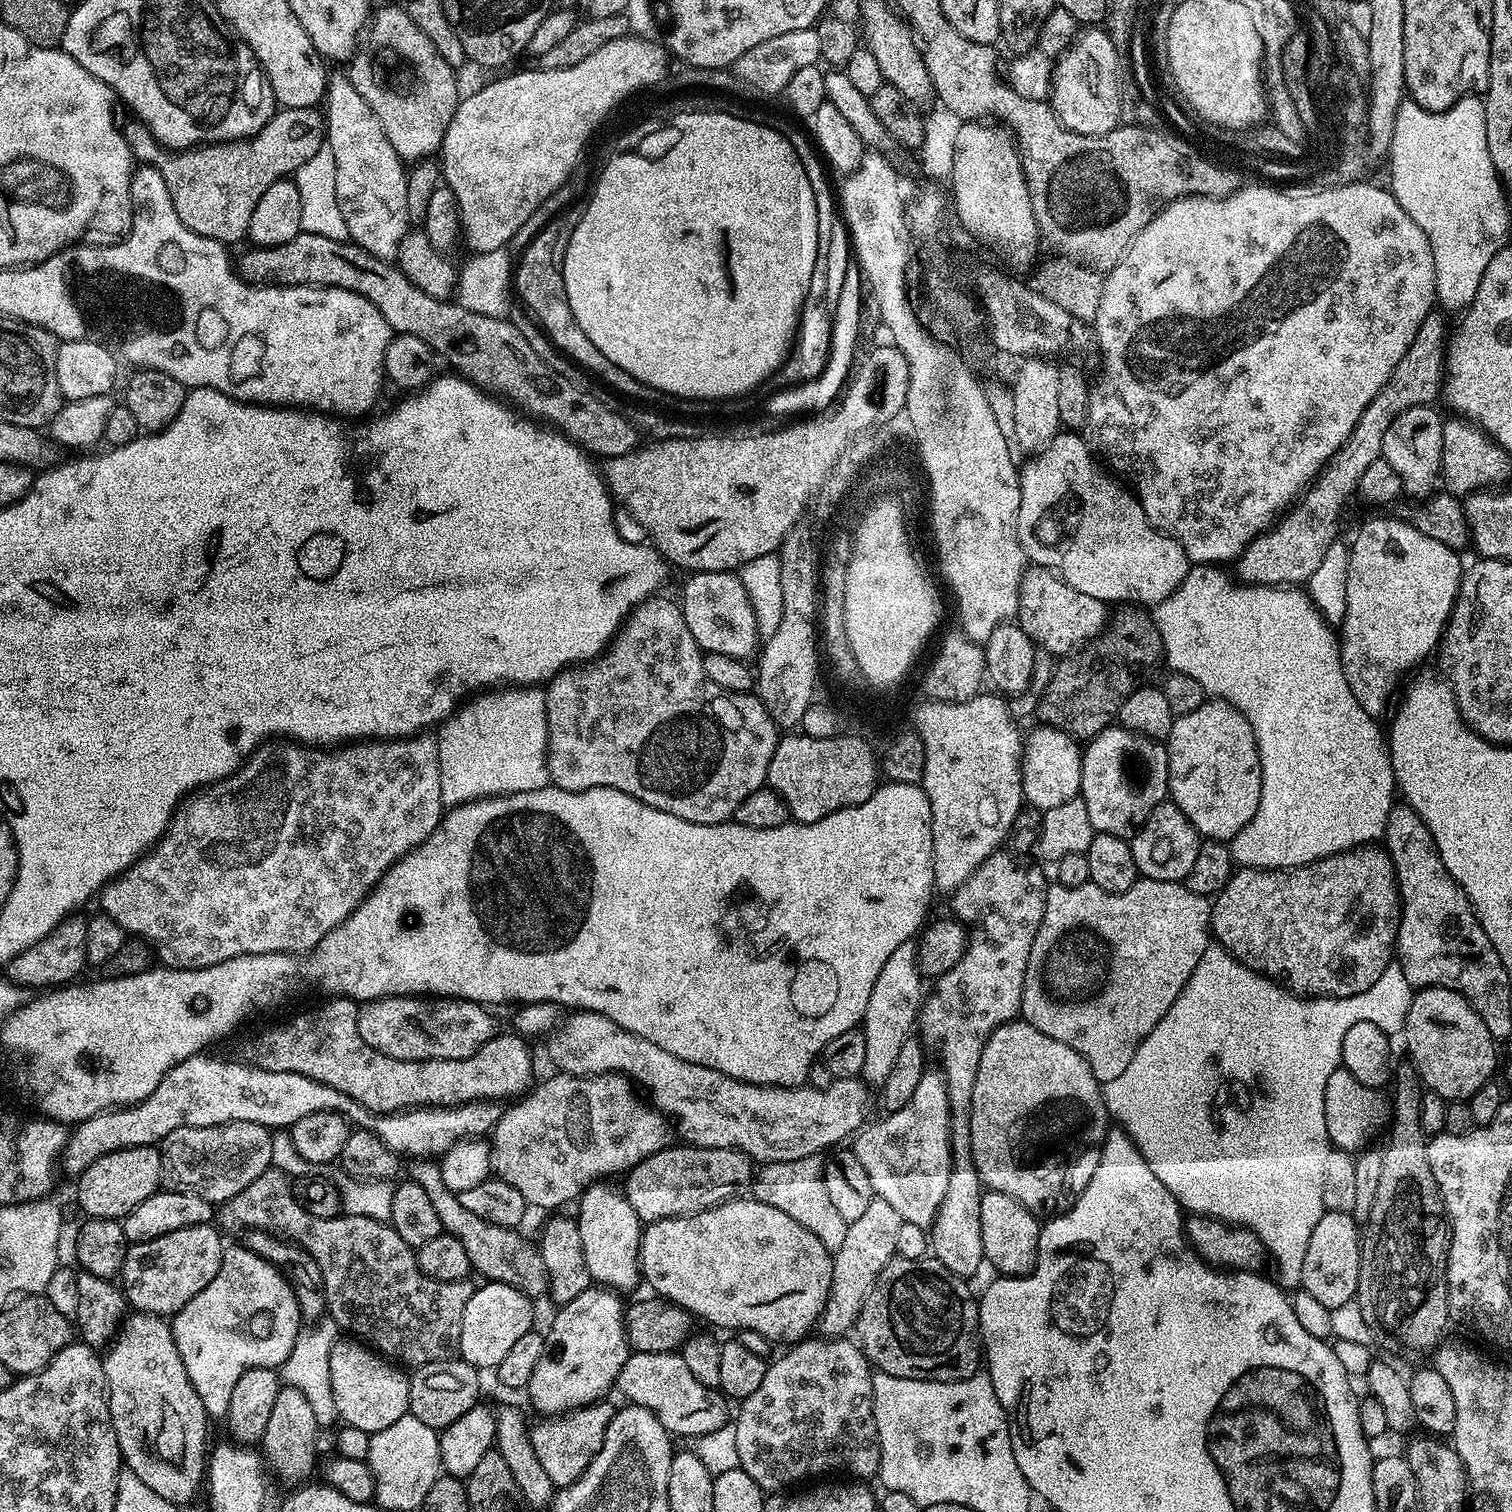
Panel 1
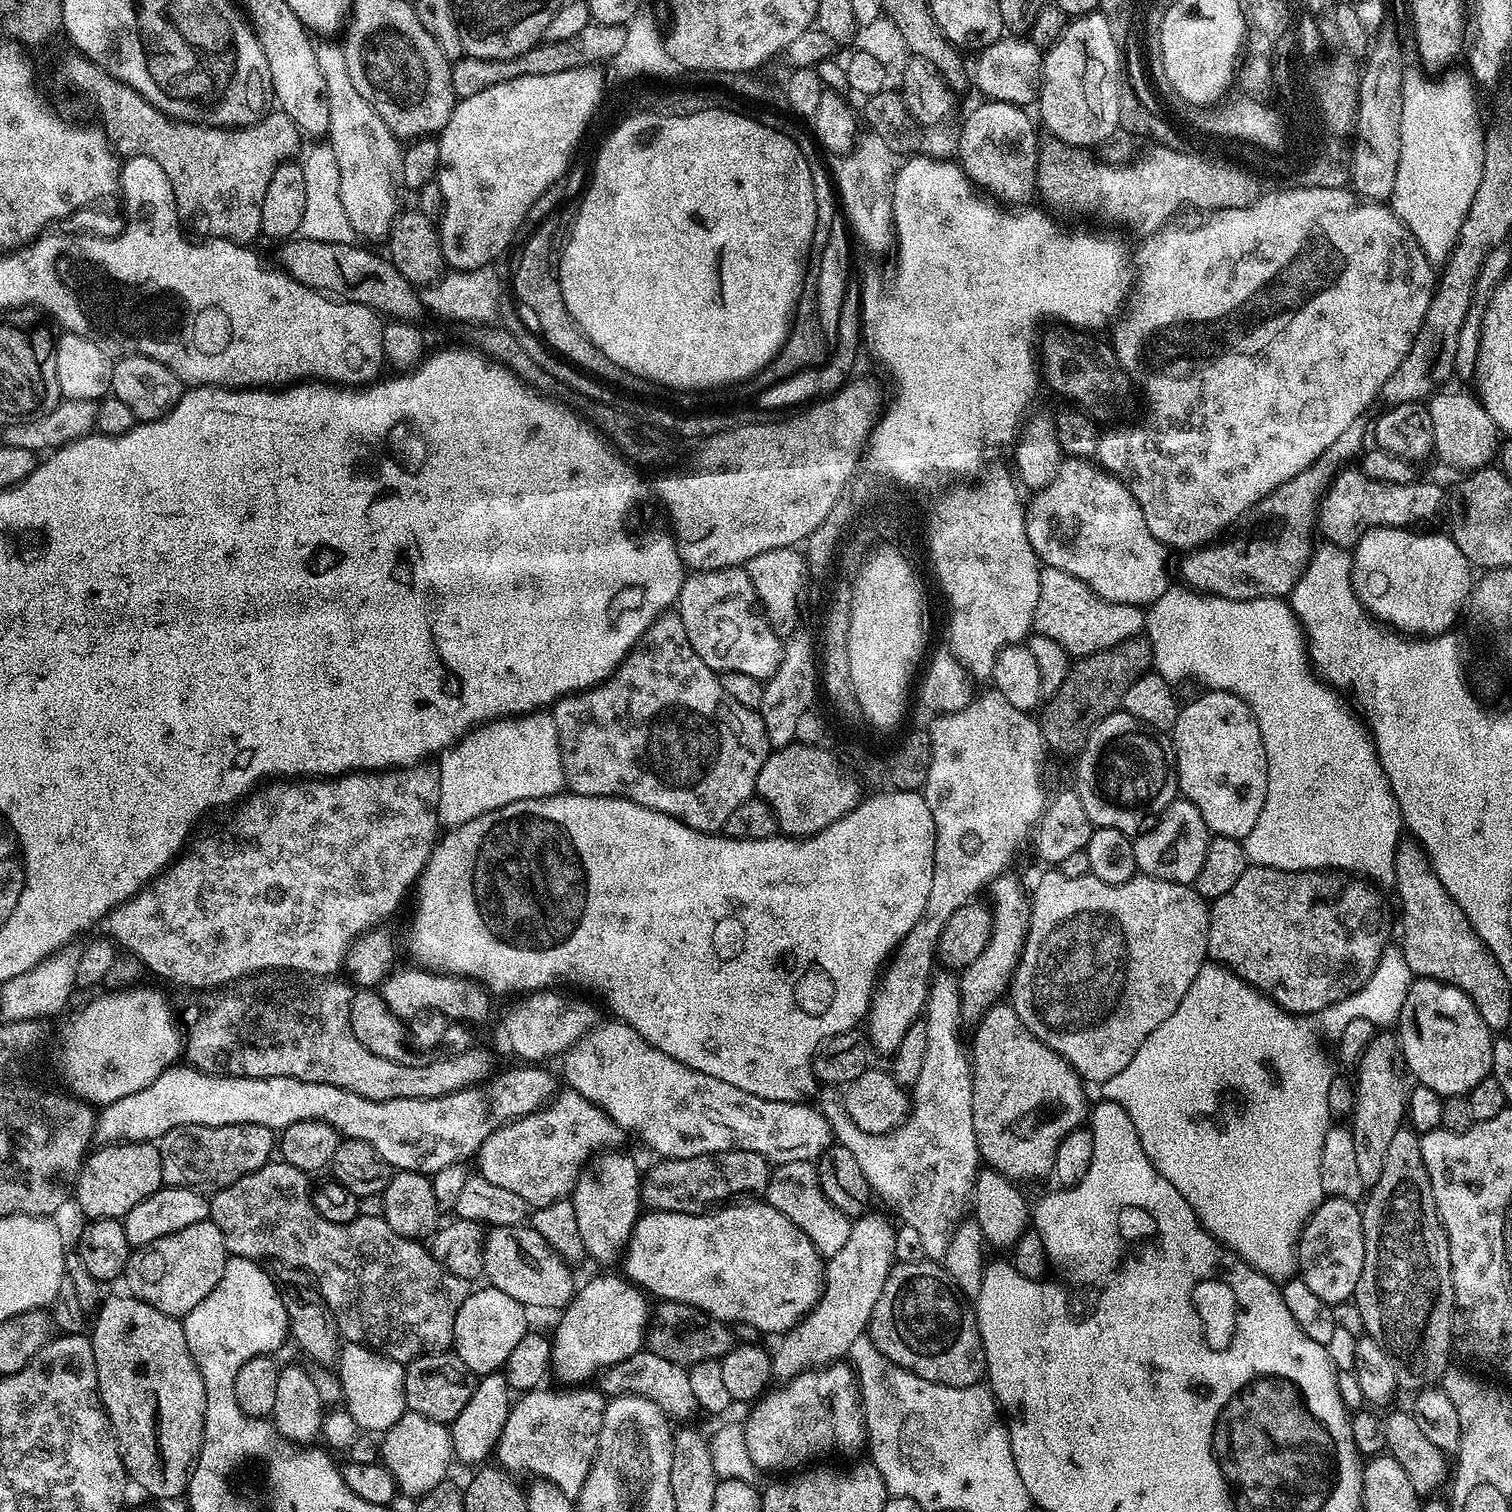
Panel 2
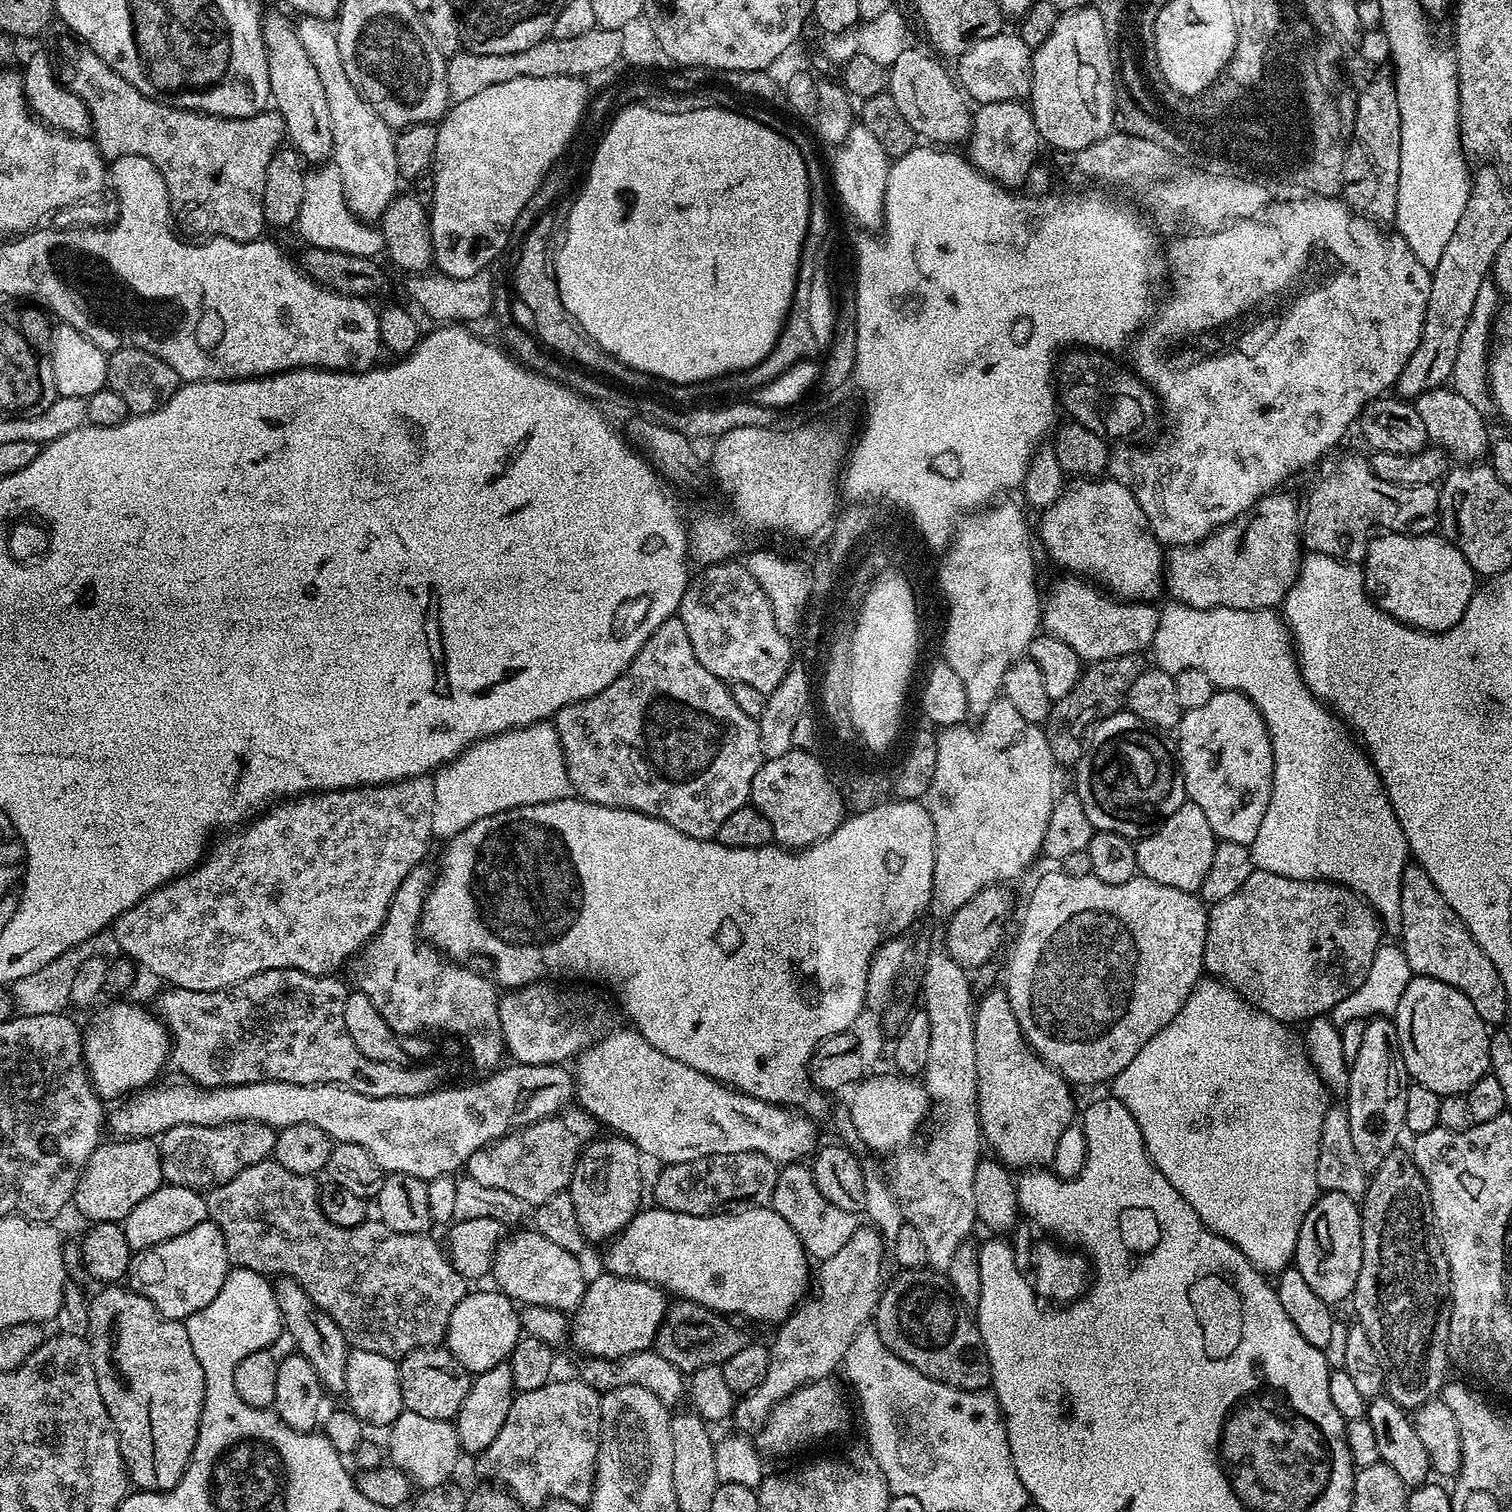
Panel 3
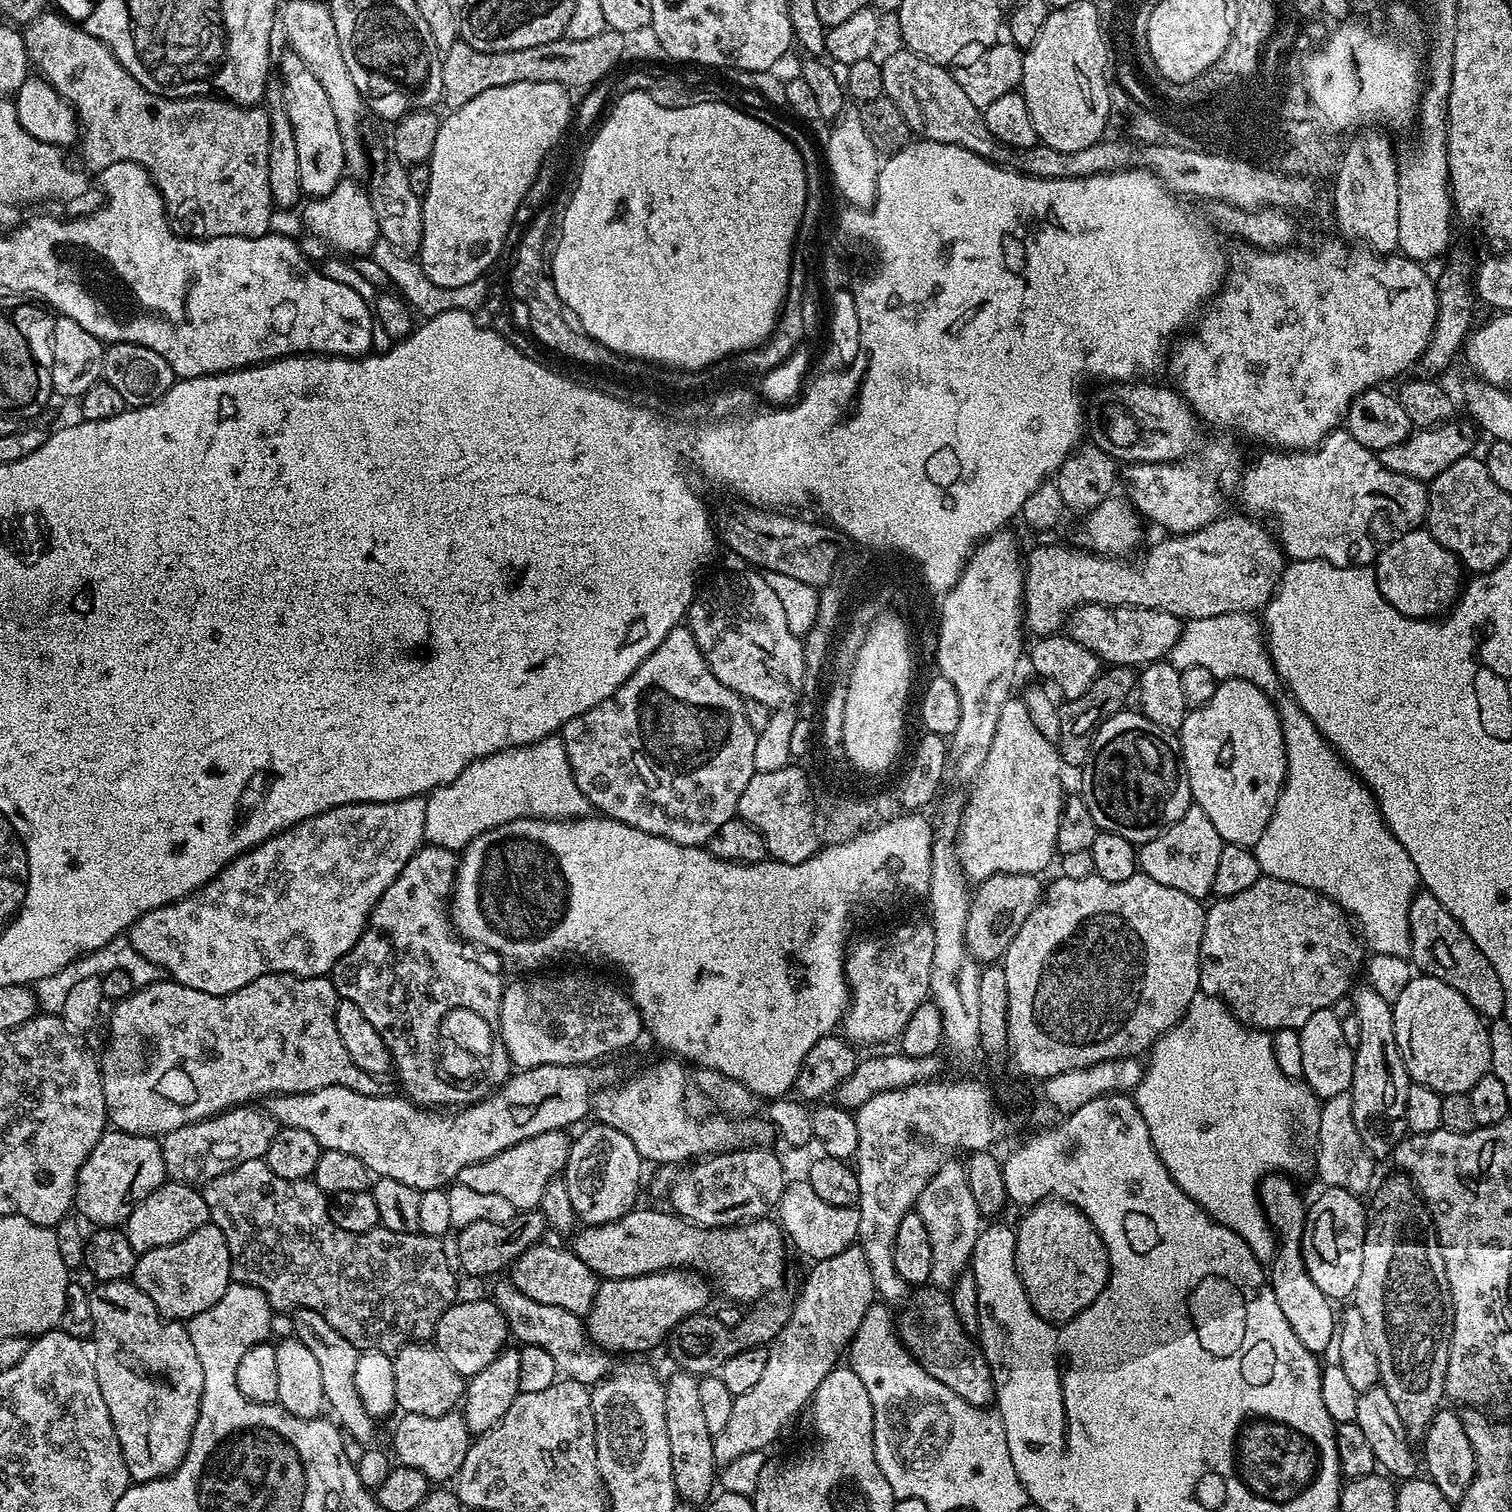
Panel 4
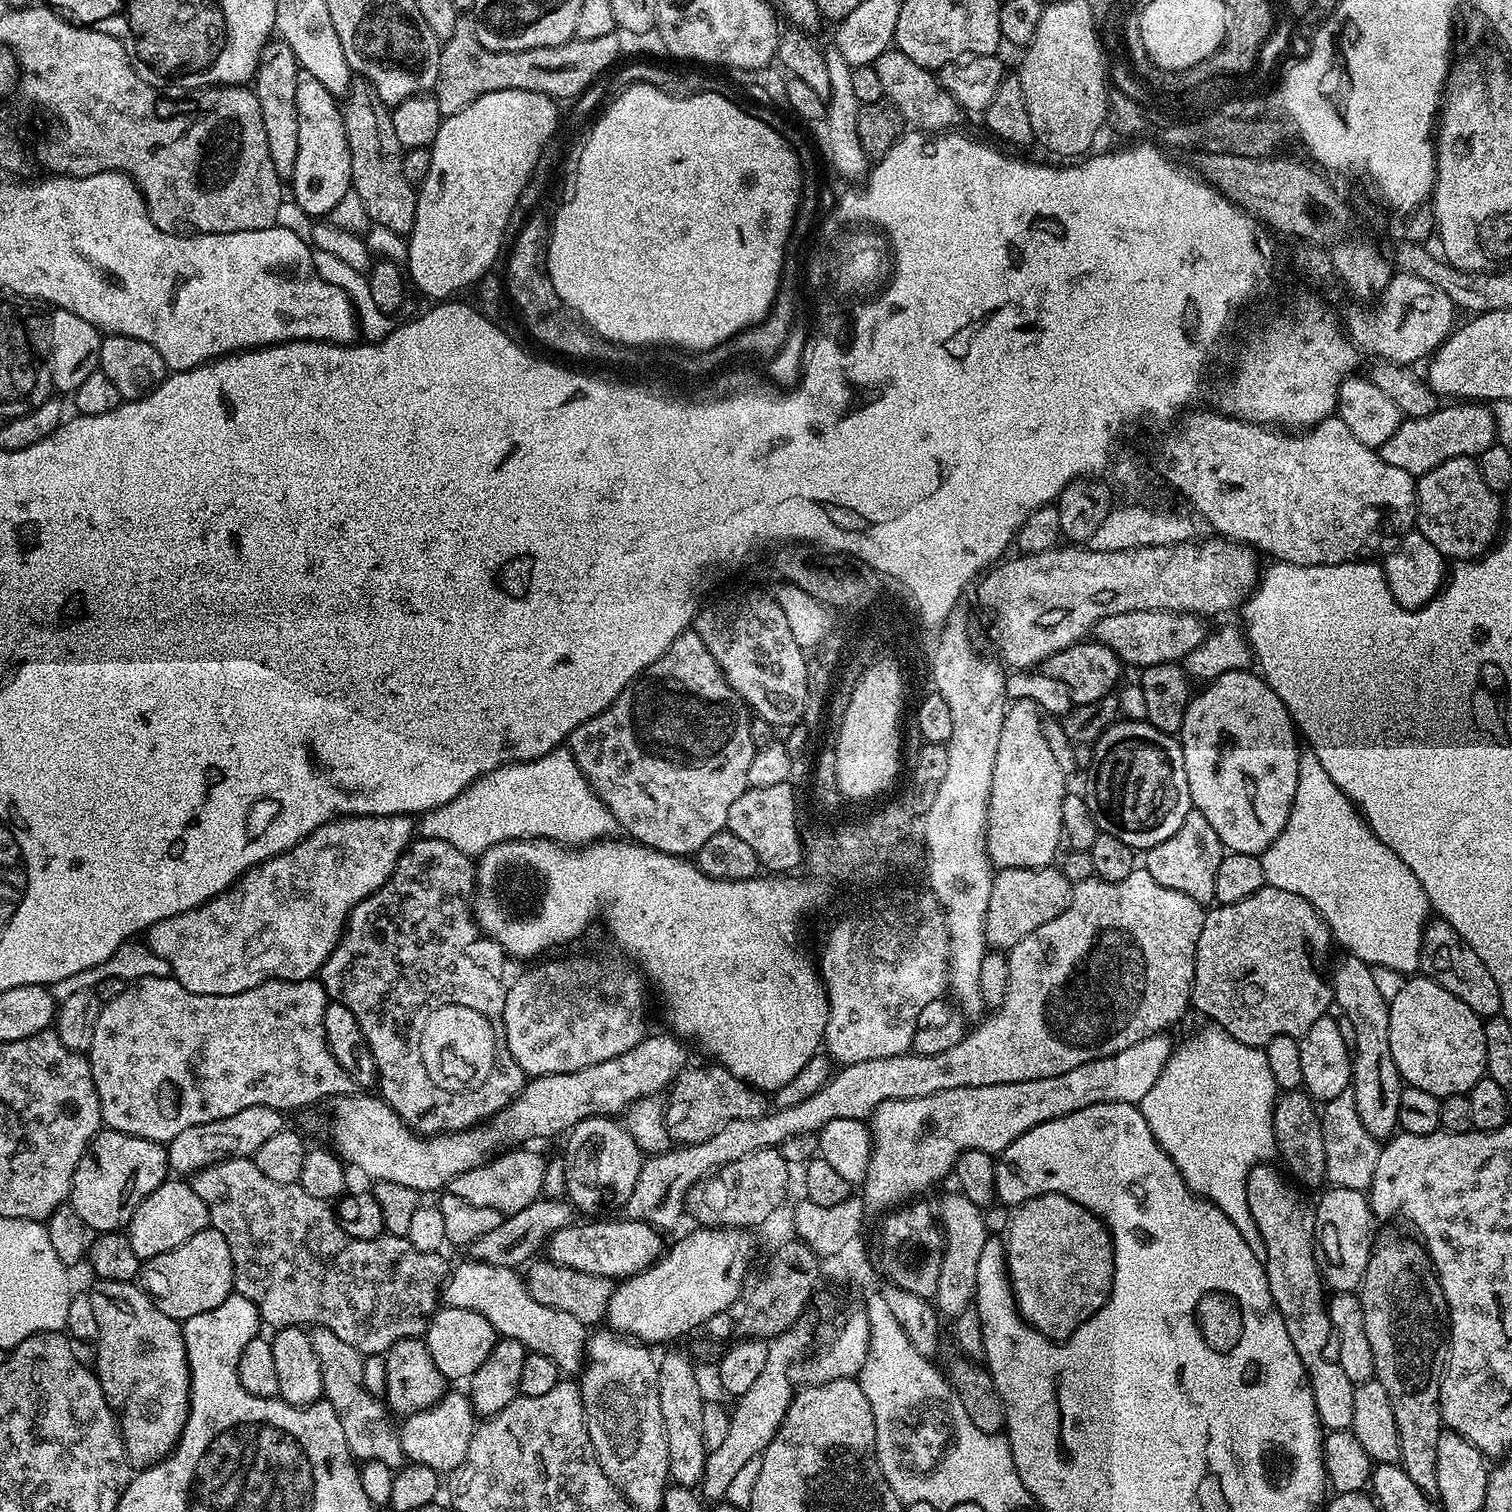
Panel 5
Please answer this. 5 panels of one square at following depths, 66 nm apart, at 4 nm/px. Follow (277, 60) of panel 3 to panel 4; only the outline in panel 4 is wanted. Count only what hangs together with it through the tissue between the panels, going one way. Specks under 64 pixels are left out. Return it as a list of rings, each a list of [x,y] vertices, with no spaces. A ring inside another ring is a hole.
[[[285,52],[280,60],[278,84],[282,89],[290,126],[294,126],[294,146],[298,146],[298,178],[302,178],[302,193],[308,198],[325,196],[346,176],[342,134],[338,130],[334,110],[330,107],[330,98],[326,98],[326,90],[322,90],[318,78],[314,78],[311,70],[306,70],[306,62],[302,62],[296,52]]]

